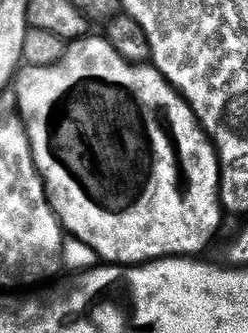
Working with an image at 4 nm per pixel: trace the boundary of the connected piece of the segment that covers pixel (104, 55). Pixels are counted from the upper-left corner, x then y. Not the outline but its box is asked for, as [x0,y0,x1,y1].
[16,36,223,267]

